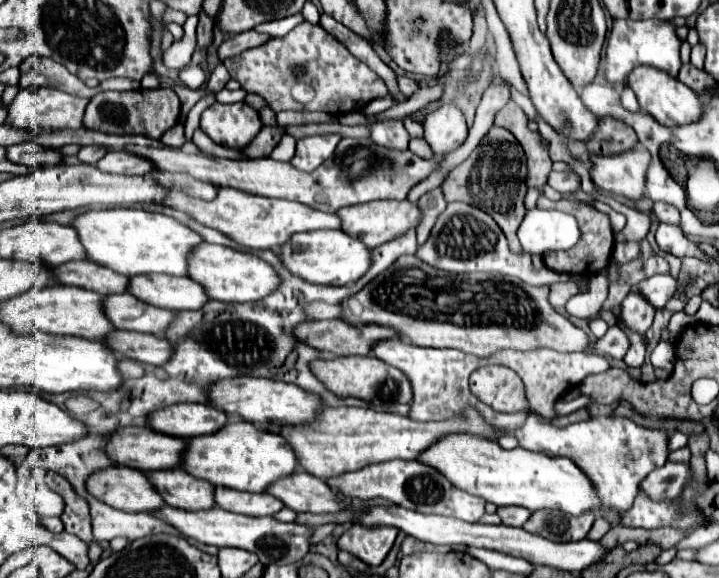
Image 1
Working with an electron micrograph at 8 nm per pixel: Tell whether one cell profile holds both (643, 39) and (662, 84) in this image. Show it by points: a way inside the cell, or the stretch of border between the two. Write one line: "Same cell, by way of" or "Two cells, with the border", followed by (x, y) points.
Two cells, with the border (629, 87), (628, 77), (632, 74), (633, 70), (636, 70), (638, 67), (641, 66), (648, 66), (660, 71), (664, 71), (665, 74), (677, 78)

